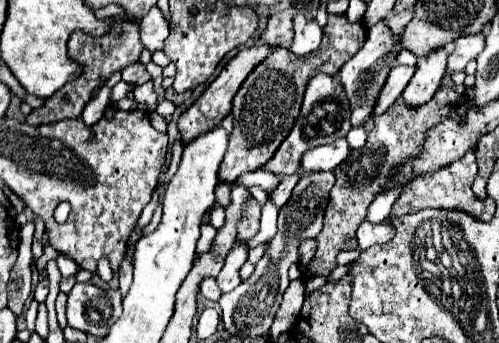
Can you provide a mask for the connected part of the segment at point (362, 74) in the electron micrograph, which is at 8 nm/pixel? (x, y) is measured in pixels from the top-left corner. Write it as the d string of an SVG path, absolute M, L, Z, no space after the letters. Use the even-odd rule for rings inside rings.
M379 22L375 24L373 28L367 30L367 36L365 36L365 42L361 46L361 50L349 58L339 74L337 74L337 80L341 80L347 96L349 96L349 102L351 102L351 124L353 126L363 126L365 122L373 120L369 116L369 108L373 108L373 100L377 98L381 86L385 84L385 78L391 70L391 66L395 64L395 56L397 56L397 36L385 26L385 22Z

